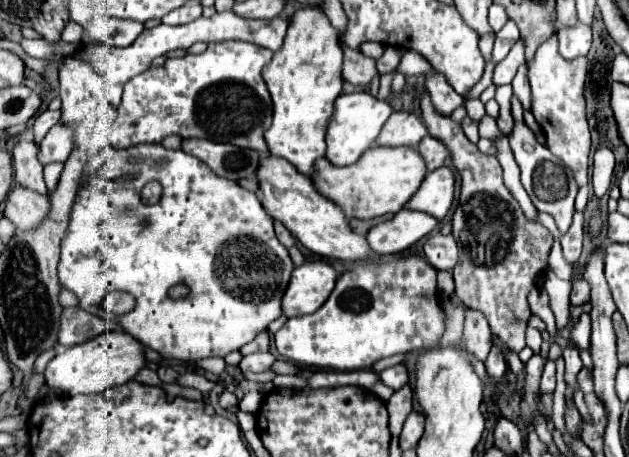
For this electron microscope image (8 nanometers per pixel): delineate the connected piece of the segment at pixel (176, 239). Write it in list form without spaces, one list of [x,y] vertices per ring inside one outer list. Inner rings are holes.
[[[140,143],[140,147],[130,147],[130,149],[124,149],[124,151],[118,151],[118,153],[120,153],[120,159],[122,159],[122,165],[120,165],[122,175],[132,175],[132,179],[130,181],[116,181],[116,179],[106,179],[106,177],[96,177],[96,175],[86,177],[86,183],[82,185],[82,189],[78,191],[78,195],[74,199],[74,205],[72,205],[72,211],[70,211],[70,223],[68,223],[66,235],[62,239],[62,255],[60,255],[60,263],[58,263],[60,285],[70,289],[78,297],[78,303],[84,311],[100,315],[102,319],[110,319],[110,315],[102,309],[102,299],[104,299],[106,293],[110,293],[110,291],[132,293],[136,297],[136,307],[128,315],[114,315],[112,321],[118,323],[126,333],[140,339],[146,347],[158,351],[164,359],[198,361],[198,359],[206,359],[206,357],[226,357],[230,351],[238,351],[240,347],[250,343],[260,331],[266,331],[268,325],[282,315],[280,299],[282,299],[282,295],[284,295],[284,291],[290,283],[290,275],[292,275],[292,269],[294,269],[292,259],[288,255],[288,249],[276,239],[272,217],[266,215],[266,211],[260,205],[256,193],[250,193],[250,191],[242,189],[238,183],[232,183],[232,179],[220,179],[200,159],[196,159],[196,157],[184,153],[184,151],[168,151],[160,143],[156,143],[156,145],[154,143]],[[132,155],[142,157],[140,165],[132,165],[132,163],[126,161]],[[152,179],[158,179],[162,183],[164,191],[162,191],[162,197],[156,205],[144,205],[140,201],[140,191]],[[174,285],[186,285],[190,289],[188,297],[178,299],[178,301],[170,299],[168,291]]]

